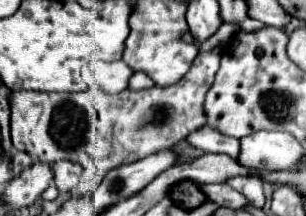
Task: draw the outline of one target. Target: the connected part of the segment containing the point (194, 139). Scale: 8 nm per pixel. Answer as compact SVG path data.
M201 127L199 131L193 131L191 135L187 135L185 141L205 153L225 153L233 159L239 155L239 141L221 135L213 127Z

